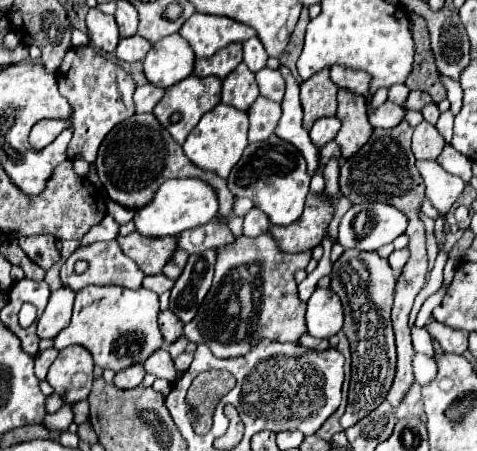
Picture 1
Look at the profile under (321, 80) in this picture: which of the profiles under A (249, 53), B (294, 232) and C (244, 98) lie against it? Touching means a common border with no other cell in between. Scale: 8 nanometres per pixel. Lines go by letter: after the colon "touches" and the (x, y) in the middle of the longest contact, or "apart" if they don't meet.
A: apart
B: apart
C: apart

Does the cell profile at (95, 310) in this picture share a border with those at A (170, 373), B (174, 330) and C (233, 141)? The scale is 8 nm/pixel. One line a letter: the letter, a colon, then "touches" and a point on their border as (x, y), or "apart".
A: touches (153, 353)
B: touches (160, 329)
C: apart

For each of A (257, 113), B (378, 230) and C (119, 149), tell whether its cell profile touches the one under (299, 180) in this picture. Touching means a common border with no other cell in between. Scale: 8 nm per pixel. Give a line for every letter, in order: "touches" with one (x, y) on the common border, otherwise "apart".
A: touches (262, 140)
B: apart
C: touches (229, 189)

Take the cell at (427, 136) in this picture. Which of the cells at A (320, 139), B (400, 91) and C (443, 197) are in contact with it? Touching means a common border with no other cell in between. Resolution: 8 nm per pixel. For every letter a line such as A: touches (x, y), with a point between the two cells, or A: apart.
A: apart
B: apart
C: touches (427, 159)

